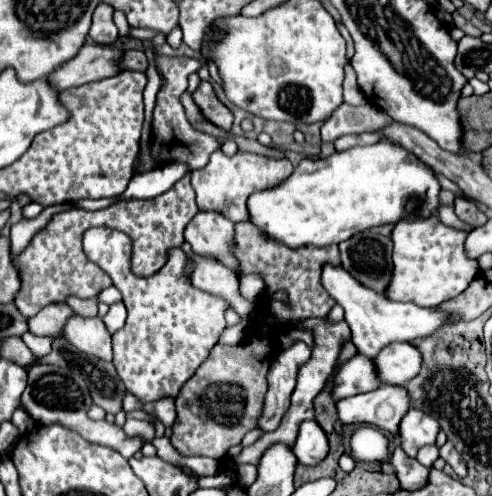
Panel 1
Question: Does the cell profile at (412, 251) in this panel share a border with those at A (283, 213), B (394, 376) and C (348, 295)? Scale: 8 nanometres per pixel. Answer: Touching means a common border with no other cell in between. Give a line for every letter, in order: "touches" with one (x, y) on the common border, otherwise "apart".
A: touches (415, 219)
B: apart
C: touches (409, 301)

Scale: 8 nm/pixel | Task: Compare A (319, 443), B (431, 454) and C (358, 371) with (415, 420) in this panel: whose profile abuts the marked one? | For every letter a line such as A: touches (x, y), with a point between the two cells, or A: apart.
A: apart
B: touches (422, 447)
C: apart

